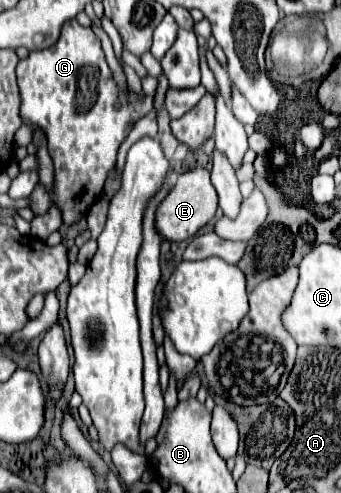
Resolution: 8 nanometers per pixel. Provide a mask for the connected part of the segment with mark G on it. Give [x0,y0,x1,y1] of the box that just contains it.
[16,19,152,225]

